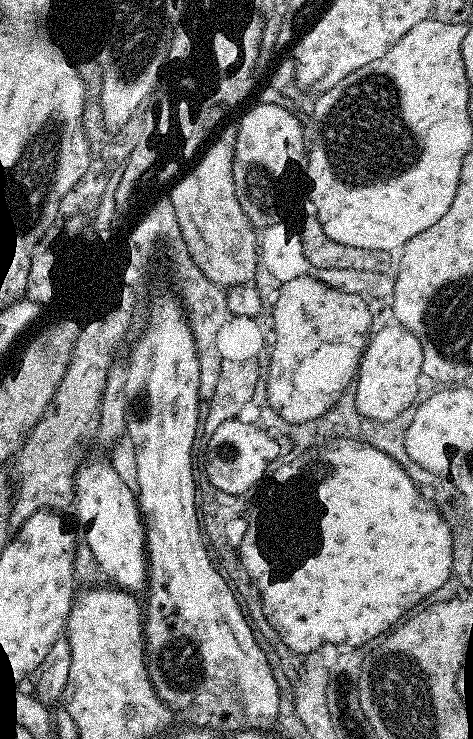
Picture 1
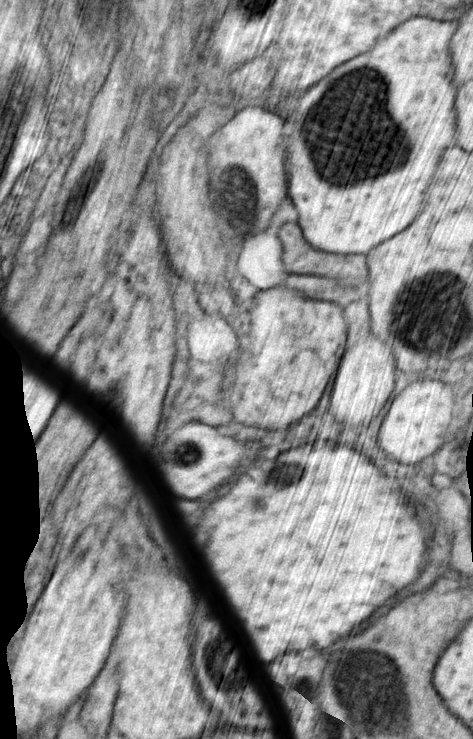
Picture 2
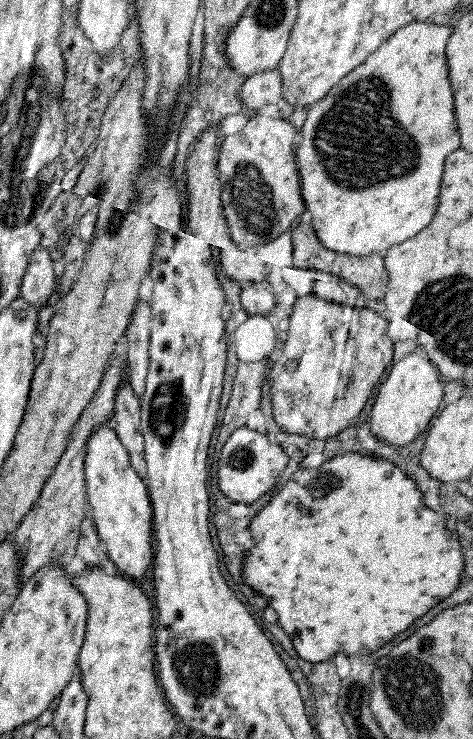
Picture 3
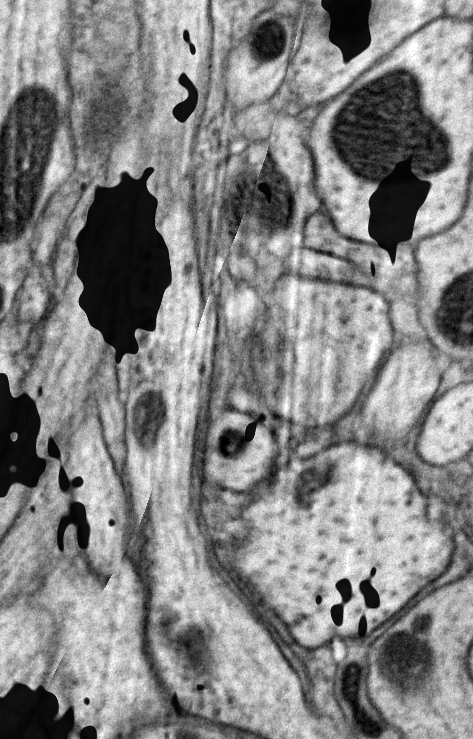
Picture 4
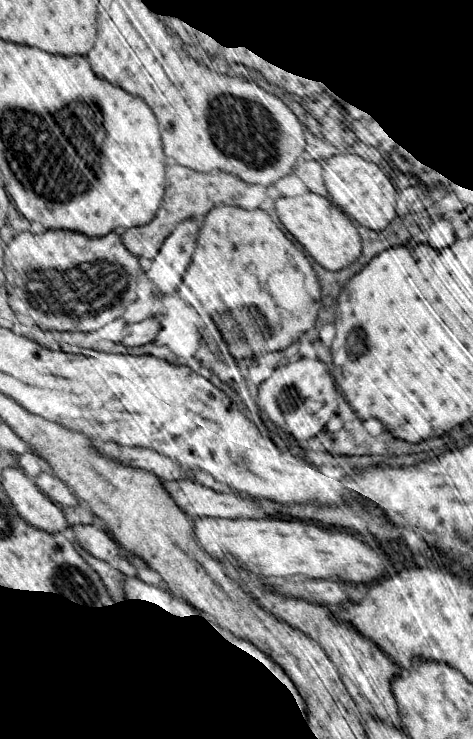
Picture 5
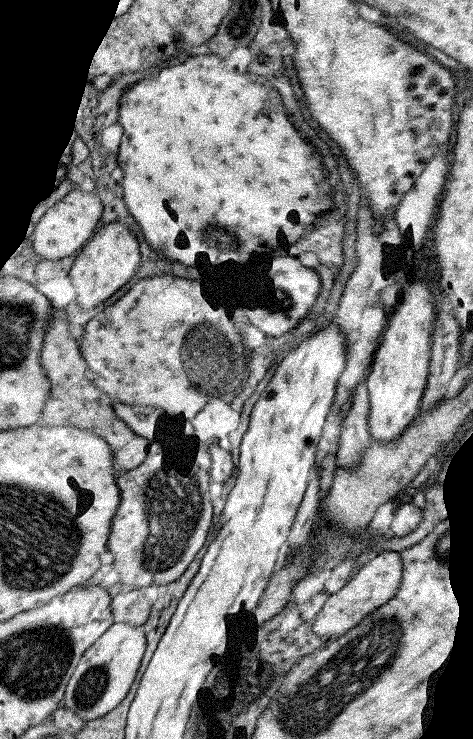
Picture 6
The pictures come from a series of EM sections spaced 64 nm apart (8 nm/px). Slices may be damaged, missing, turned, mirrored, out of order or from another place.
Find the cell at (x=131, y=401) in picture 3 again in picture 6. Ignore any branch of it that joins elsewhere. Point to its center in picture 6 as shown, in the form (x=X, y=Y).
(x=354, y=436)

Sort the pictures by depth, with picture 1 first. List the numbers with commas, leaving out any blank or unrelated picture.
1, 2, 3, 4, 5, 6

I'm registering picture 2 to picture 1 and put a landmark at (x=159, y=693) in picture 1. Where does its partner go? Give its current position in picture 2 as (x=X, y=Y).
(x=208, y=696)

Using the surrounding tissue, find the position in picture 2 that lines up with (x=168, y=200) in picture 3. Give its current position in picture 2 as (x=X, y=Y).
(x=148, y=204)

